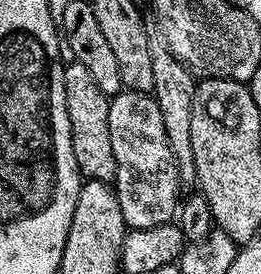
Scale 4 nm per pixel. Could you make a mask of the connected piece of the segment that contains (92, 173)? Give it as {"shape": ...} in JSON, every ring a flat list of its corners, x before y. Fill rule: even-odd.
{"shape":[[70,61,63,66,64,97,68,105,68,125,72,129,72,153,76,153,78,171,86,179,113,180,116,157,112,157,112,137,108,134,108,109,111,96,100,93,96,80,84,65]]}

